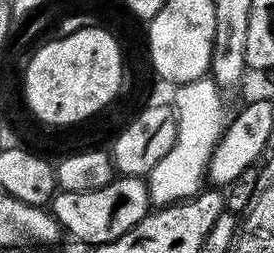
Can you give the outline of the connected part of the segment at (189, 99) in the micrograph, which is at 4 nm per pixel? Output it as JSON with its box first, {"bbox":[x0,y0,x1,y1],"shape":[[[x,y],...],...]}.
{"bbox":[148,76,228,208],"shape":[[[207,76],[195,82],[184,82],[175,90],[178,91],[174,94],[172,105],[178,116],[176,140],[168,156],[164,156],[164,160],[160,160],[160,164],[156,164],[148,175],[150,201],[158,208],[189,200],[203,189],[206,165],[210,163],[214,145],[222,139],[224,123],[228,118],[222,107],[223,91],[213,78]]]}

